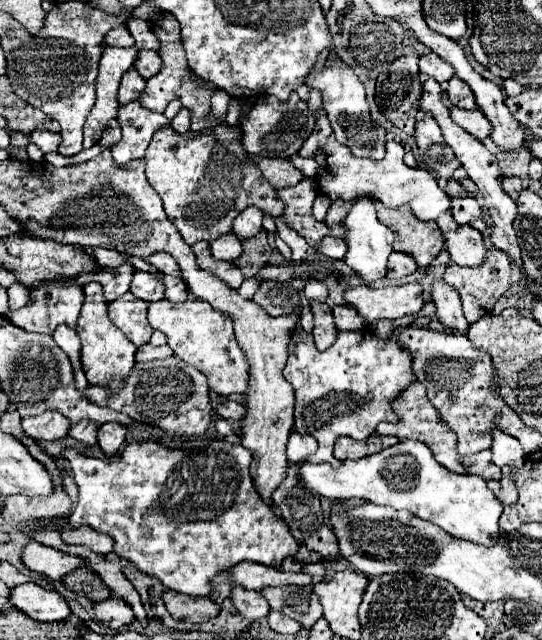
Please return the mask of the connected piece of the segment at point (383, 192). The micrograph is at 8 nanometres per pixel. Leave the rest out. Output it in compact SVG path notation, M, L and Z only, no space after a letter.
M334 136L328 138L328 142L322 146L322 152L314 158L318 166L316 184L322 194L330 196L332 200L354 200L356 196L368 196L372 194L380 202L384 202L386 208L399 208L399 206L412 206L412 212L420 220L436 220L440 214L444 214L450 208L448 194L438 186L436 178L428 174L422 168L410 168L402 162L404 148L398 142L386 144L386 156L382 160L370 160L370 158L356 158L346 146L338 144Z

